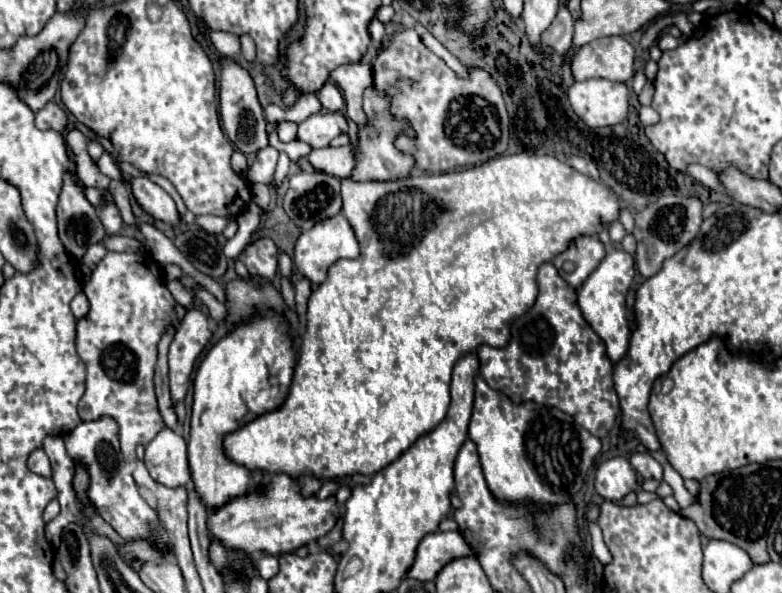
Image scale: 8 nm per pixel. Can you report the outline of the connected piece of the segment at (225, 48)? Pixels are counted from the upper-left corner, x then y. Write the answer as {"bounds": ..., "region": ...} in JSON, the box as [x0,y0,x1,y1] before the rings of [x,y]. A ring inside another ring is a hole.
{"bounds":[210,30,240,56],"region":[[[212,30],[210,32],[210,42],[218,52],[224,52],[226,56],[238,56],[240,54],[240,40],[236,34],[222,32],[222,30]]]}

